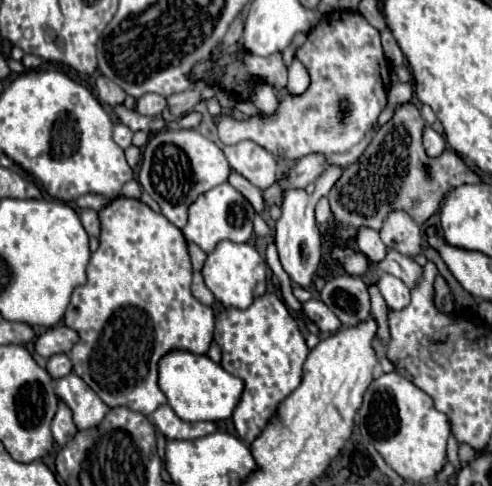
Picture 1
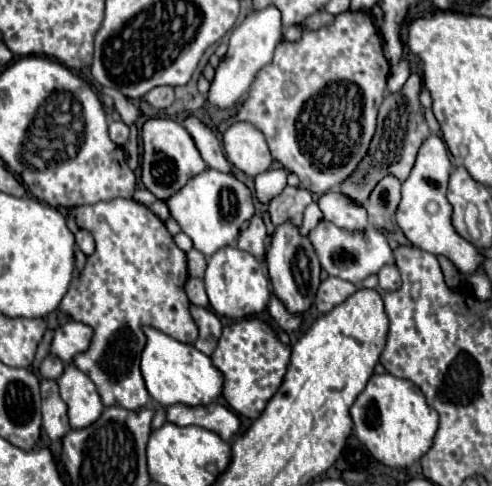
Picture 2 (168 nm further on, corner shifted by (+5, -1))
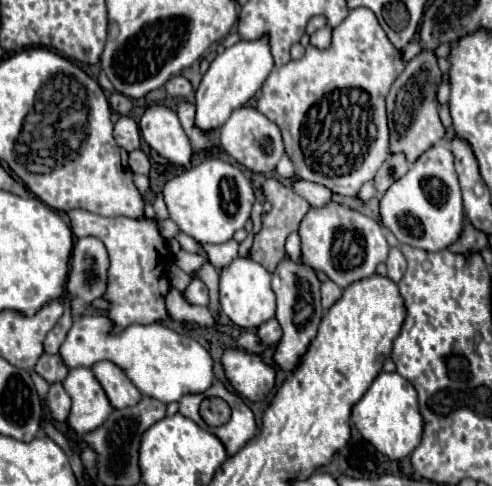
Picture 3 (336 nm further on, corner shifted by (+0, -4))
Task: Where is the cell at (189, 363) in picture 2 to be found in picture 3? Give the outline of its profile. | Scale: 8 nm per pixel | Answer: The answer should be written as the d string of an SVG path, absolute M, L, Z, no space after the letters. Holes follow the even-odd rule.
M84 315L74 319L64 343L60 345L60 357L68 367L92 367L98 361L112 361L118 365L136 389L162 403L180 401L188 393L204 393L212 381L212 357L210 353L188 335L180 335L164 323L128 325L126 329L112 333L116 325L108 315Z

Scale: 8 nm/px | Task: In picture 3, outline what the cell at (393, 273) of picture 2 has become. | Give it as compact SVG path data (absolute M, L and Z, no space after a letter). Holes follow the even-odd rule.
M398 247L390 249L386 265L388 265L388 277L398 283L402 279L404 271L406 271L406 259L404 259L404 255L402 255L402 251Z

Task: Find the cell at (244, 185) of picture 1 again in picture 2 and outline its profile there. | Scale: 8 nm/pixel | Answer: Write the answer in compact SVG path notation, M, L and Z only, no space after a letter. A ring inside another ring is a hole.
M187 118L183 122L183 126L187 128L187 132L193 136L203 160L207 162L209 168L215 168L219 172L227 172L233 174L233 166L229 164L229 160L223 154L219 136L215 132L211 132L199 118Z

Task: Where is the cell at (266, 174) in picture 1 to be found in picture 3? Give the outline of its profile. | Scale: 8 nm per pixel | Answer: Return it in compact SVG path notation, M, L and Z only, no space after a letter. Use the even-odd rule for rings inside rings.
M250 105L236 109L230 115L230 119L222 125L222 129L220 129L220 145L240 165L244 165L250 171L264 173L264 175L268 175L268 173L272 173L276 169L276 163L280 161L280 157L284 153L282 135L280 135L280 129L276 127L276 123L272 123L256 107L250 107Z

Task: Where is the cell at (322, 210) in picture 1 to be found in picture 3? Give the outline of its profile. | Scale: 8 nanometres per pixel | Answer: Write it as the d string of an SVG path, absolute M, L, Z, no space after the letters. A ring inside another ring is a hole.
M296 233L288 235L288 239L286 239L286 253L290 255L290 259L294 263L300 263L300 237Z

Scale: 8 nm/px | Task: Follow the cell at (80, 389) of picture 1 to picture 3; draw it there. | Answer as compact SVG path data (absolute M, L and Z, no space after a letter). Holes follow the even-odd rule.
M76 367L68 371L64 379L64 389L72 399L72 411L68 415L68 425L76 431L76 435L86 435L100 427L104 419L112 413L112 405L94 377L92 369Z

